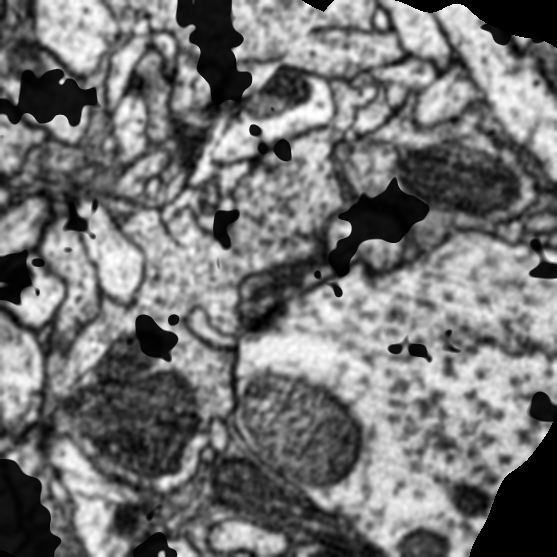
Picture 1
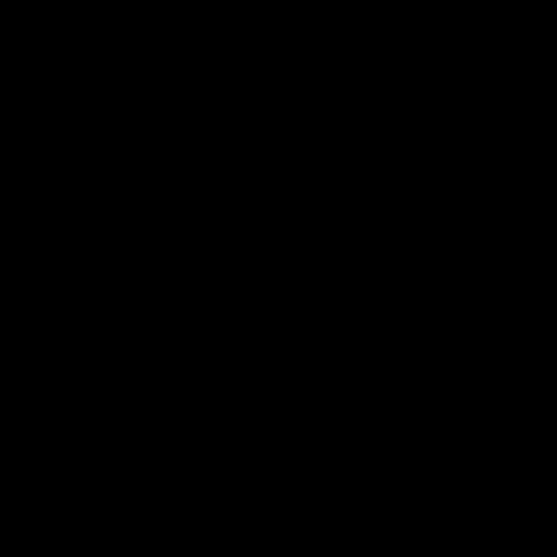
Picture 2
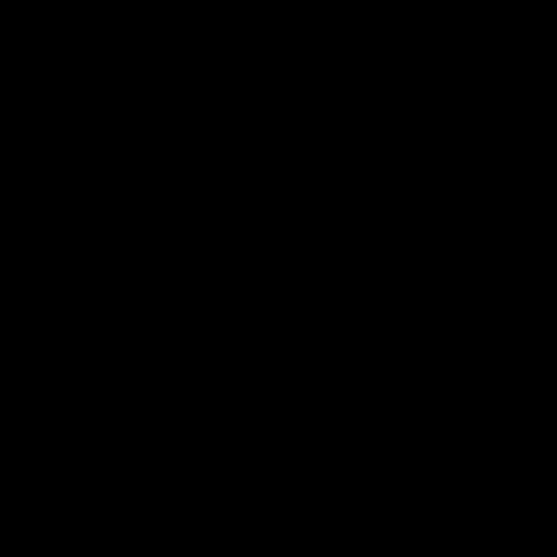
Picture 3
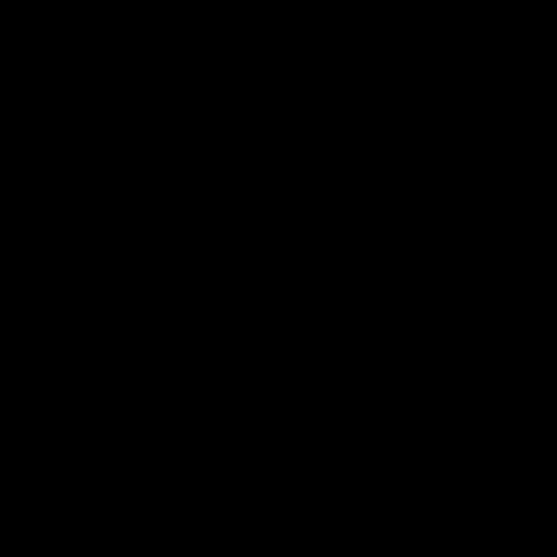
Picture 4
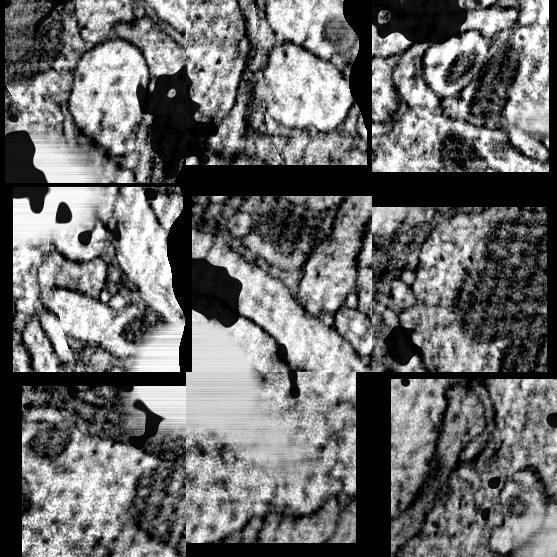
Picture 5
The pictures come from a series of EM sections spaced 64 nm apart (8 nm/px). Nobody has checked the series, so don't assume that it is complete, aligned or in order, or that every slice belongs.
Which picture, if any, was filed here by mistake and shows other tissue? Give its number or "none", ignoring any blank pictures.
none

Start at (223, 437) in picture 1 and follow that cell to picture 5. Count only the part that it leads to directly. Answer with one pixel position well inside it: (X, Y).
(403, 296)

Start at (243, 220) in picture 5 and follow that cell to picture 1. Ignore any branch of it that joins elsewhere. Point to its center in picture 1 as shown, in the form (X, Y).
(511, 231)

